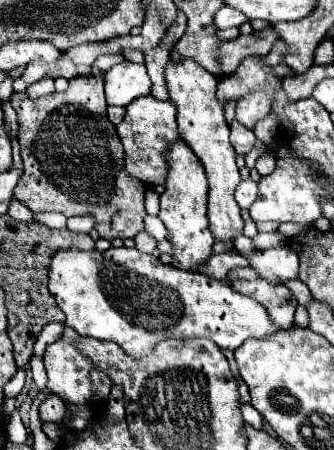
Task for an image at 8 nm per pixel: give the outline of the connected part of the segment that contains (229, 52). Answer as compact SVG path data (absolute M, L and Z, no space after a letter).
M268 25L260 33L238 35L232 41L222 41L222 47L218 47L220 71L234 71L238 67L238 63L248 55L256 55L256 57L268 55L272 45L276 43L276 39L278 39L276 31Z

